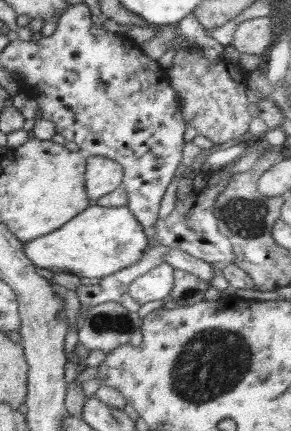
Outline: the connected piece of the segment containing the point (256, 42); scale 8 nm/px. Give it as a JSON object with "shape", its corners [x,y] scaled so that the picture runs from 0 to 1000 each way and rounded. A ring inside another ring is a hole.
{"shape":[[[924,37],[842,44],[808,67],[801,109],[832,125],[890,128],[938,95]]]}

